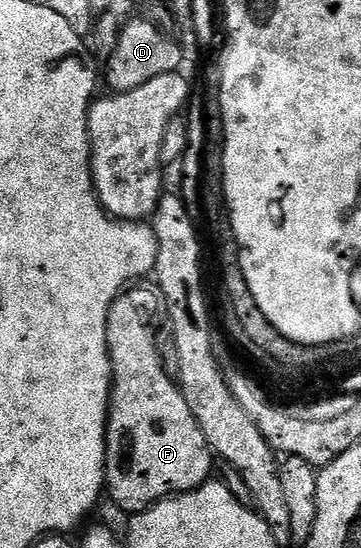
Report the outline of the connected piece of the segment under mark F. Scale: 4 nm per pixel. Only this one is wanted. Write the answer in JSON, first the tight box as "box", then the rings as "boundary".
{"box":[104,288,216,515],"boundary":[[[127,288],[112,303],[108,315],[108,351],[110,366],[114,372],[110,386],[110,415],[106,422],[106,483],[104,486],[126,515],[143,513],[151,505],[165,497],[187,493],[211,480],[210,468],[216,465],[210,452],[210,444],[196,423],[196,415],[188,408],[181,388],[166,370],[162,349],[158,346],[158,313],[160,317],[160,294],[157,288]]]}

